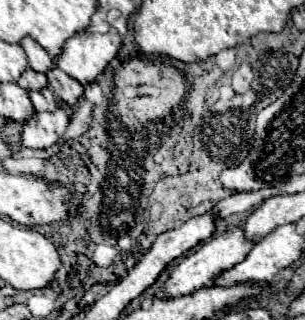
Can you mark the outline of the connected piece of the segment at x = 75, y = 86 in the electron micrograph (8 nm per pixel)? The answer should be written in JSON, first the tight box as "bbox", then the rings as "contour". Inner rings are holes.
{"bbox":[47,64,83,108],"contour":[[[57,64],[47,72],[47,88],[57,96],[63,98],[63,102],[71,102],[71,108],[75,108],[75,104],[79,102],[81,94],[83,94],[83,86],[71,78],[69,74],[65,74]]]}

